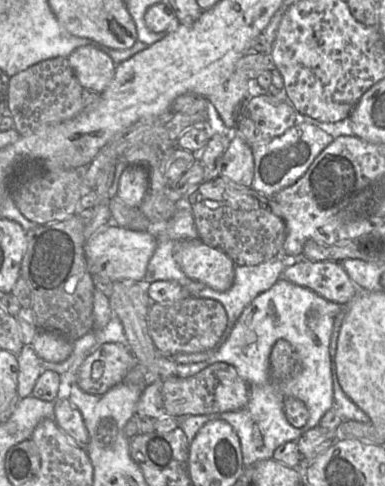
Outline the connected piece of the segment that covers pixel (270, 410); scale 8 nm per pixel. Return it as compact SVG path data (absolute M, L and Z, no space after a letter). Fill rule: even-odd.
M284 278L255 297L244 309L225 342L209 358L209 364L225 362L236 369L248 385L249 401L244 408L236 411L174 417L188 440L191 442L207 422L225 420L239 437L243 463L248 467L260 460L271 459L278 446L288 441L297 442L303 433L319 425L323 415L334 406L329 345L334 319L342 310L342 305L328 301L314 291ZM280 339L288 341L294 348L300 367L294 377L276 382L270 375L270 355L273 346ZM288 397L302 401L307 407L309 418L304 426L294 427L286 419L284 400ZM255 429L260 432L261 446L254 443Z

